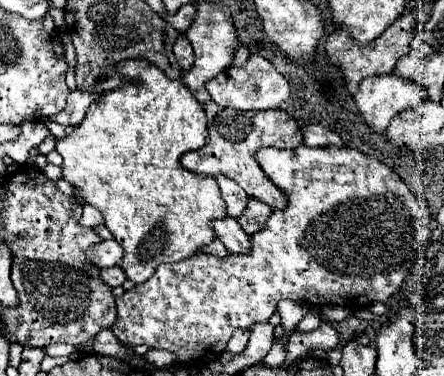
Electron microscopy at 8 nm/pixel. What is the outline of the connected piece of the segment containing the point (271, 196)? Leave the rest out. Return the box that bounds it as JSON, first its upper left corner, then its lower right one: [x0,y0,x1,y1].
[180,108,302,210]

